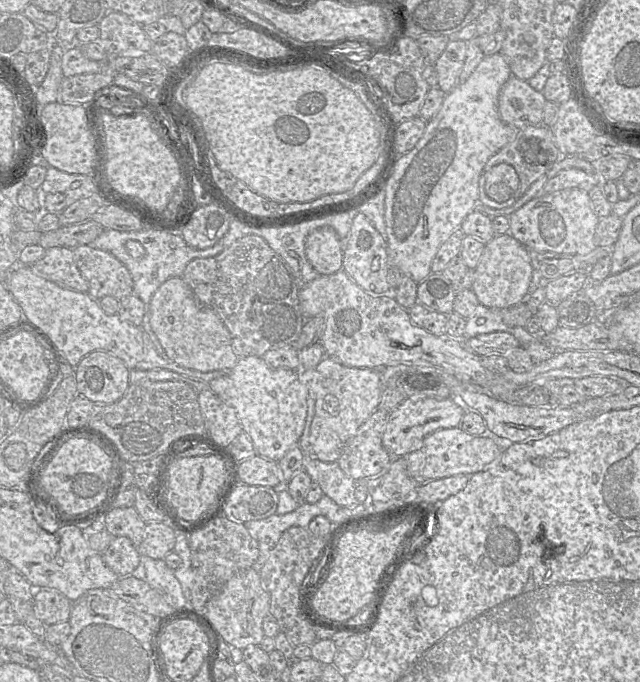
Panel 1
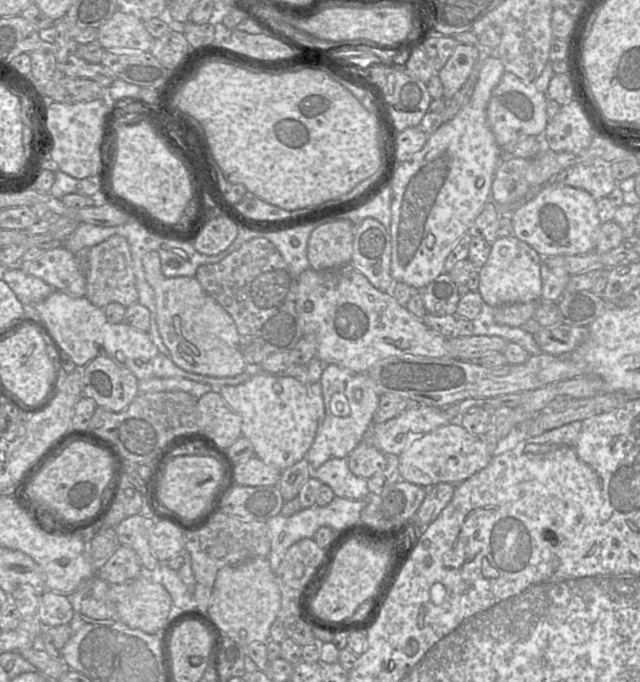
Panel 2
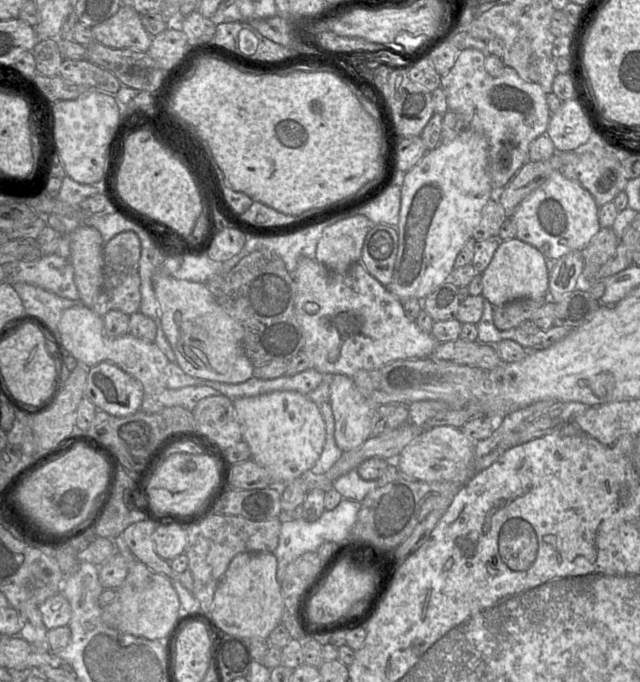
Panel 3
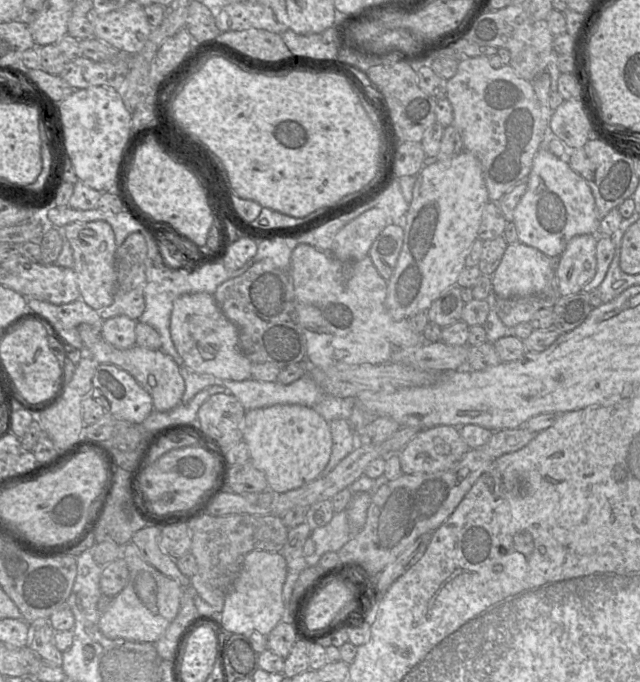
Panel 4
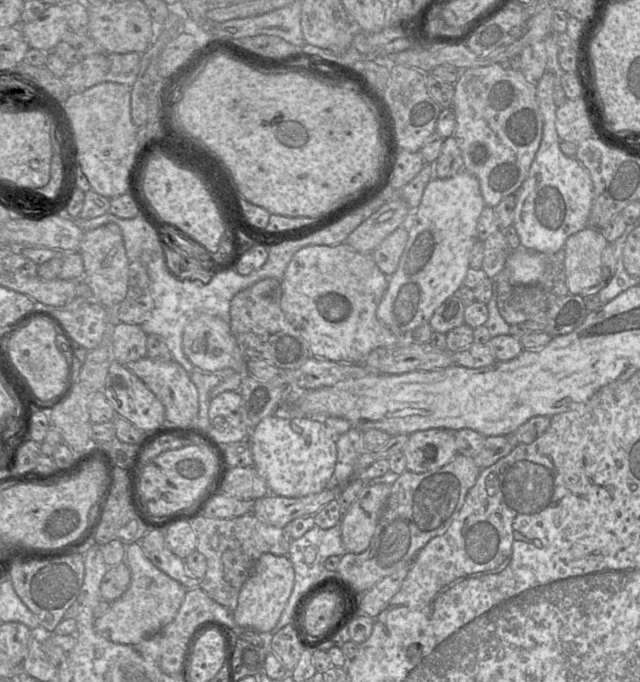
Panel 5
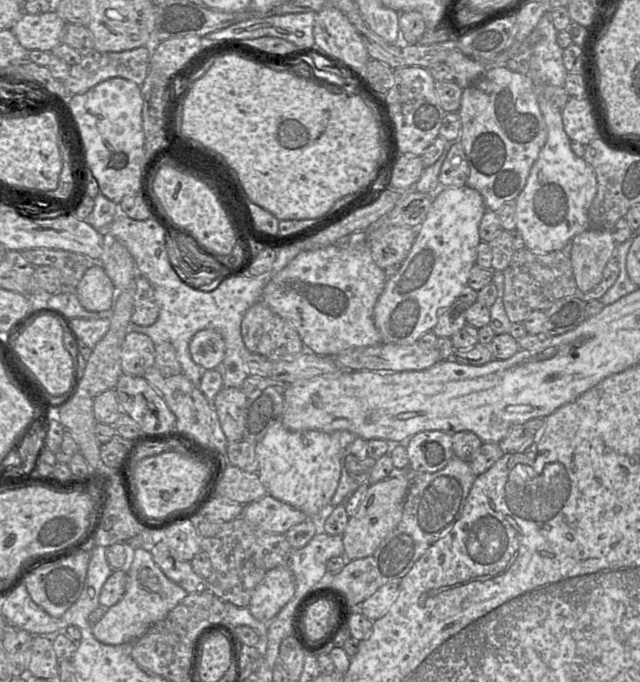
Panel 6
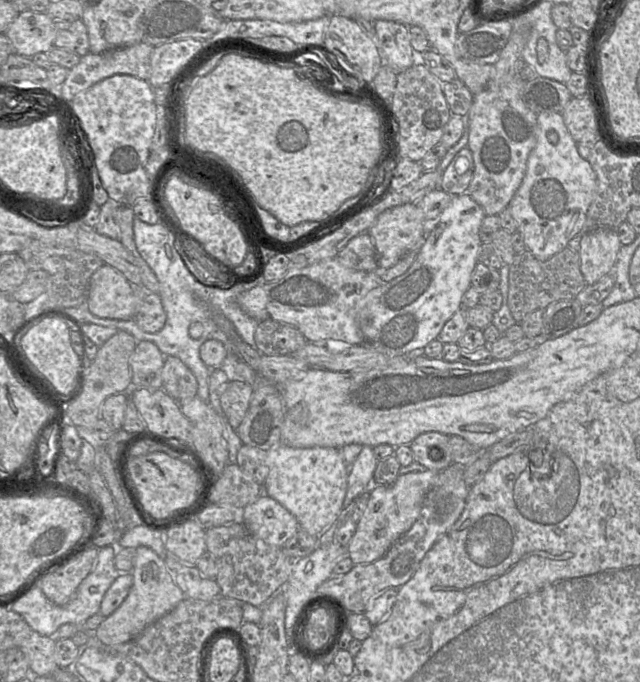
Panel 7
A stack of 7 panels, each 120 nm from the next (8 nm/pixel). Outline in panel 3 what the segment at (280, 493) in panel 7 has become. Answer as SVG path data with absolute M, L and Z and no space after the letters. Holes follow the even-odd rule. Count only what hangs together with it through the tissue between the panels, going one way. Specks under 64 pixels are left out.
M273 391L233 400L241 425L242 440L251 450L251 459L264 467L273 484L285 485L308 474L319 459L326 440L325 422L319 407L308 395L297 391Z

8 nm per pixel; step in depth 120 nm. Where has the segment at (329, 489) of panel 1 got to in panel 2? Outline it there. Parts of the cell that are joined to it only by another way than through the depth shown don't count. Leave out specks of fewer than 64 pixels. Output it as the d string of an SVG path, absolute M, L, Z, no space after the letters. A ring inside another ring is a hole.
M331 457L313 471L312 477L328 485L335 496L340 498L366 500L370 496L367 479L358 477L350 471L347 458Z

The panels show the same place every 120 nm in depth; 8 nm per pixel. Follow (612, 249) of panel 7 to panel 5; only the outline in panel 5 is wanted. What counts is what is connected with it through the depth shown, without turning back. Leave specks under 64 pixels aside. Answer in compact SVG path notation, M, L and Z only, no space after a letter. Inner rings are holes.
M586 227L564 244L565 275L569 294L580 294L602 279L602 252L609 242L599 229Z

